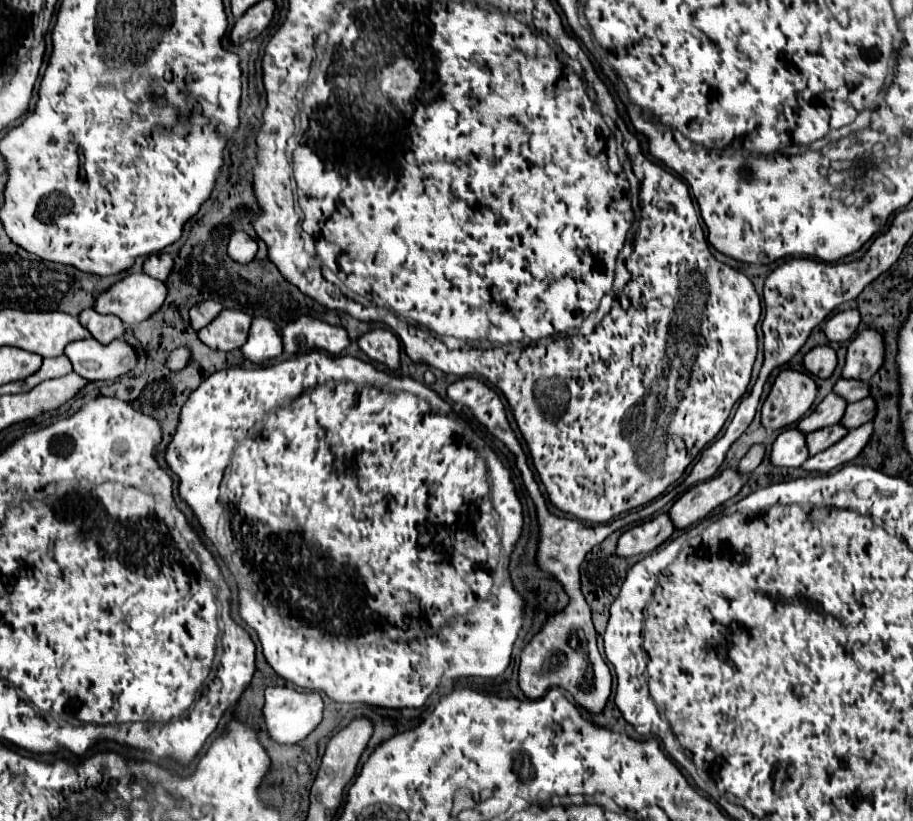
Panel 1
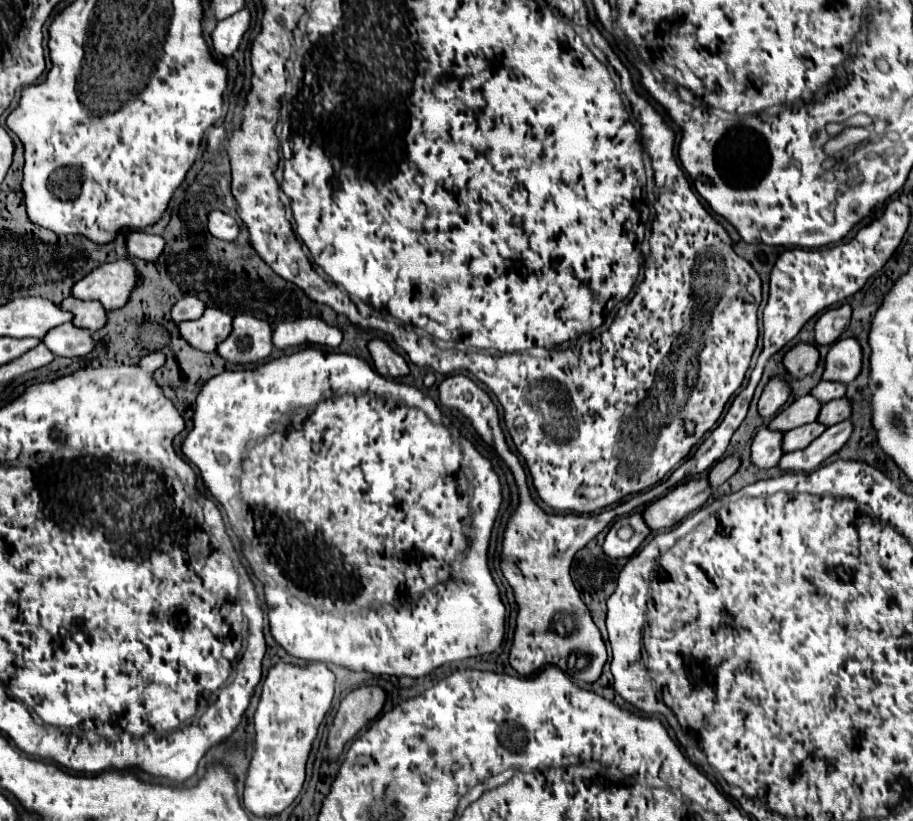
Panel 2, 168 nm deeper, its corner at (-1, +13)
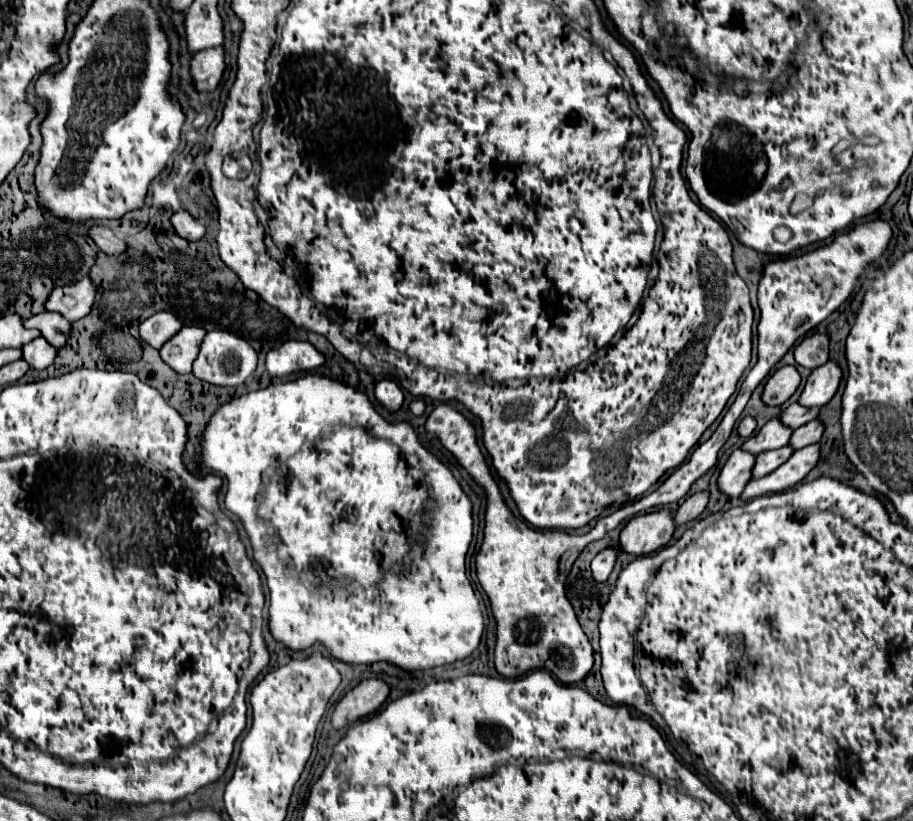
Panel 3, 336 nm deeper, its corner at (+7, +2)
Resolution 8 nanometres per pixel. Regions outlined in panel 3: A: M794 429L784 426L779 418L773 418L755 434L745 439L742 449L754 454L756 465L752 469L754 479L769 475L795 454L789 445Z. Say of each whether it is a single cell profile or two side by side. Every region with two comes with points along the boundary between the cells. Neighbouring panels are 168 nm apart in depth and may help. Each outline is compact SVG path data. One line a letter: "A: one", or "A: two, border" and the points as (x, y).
A: two, border (788, 444), (764, 450), (755, 456)

